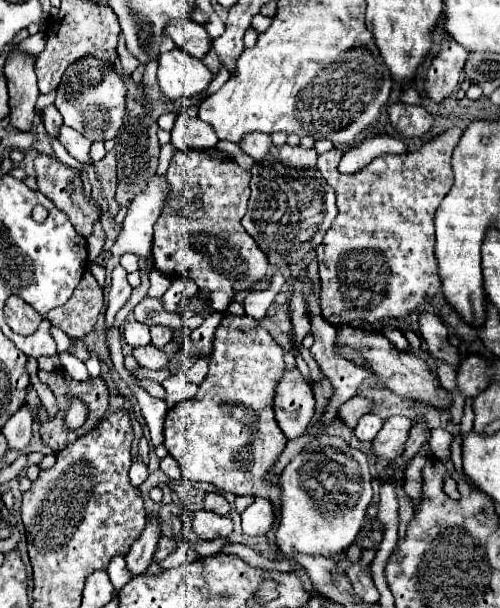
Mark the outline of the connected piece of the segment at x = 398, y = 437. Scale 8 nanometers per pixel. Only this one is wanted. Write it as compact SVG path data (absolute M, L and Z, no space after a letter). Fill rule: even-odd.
M406 417L386 419L380 433L372 441L374 455L384 459L396 459L404 451L404 443L408 441L410 429L412 429L412 421Z

